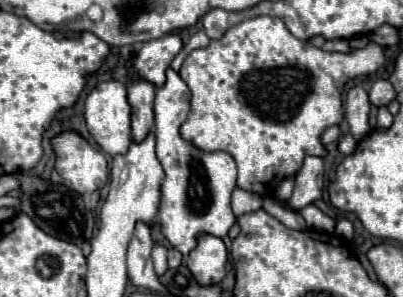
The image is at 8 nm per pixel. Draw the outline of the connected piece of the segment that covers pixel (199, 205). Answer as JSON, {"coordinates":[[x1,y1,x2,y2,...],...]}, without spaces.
{"coordinates":[[168,69,166,85,156,89,154,101,156,155,166,171,158,219,162,235,182,255,188,255,196,247,198,233,210,233,216,237,228,235,230,227,234,225,230,195,236,187,236,163,230,153,226,151,206,153,180,137,180,125,186,121,188,113,190,113,190,89,180,79,178,73]]}

